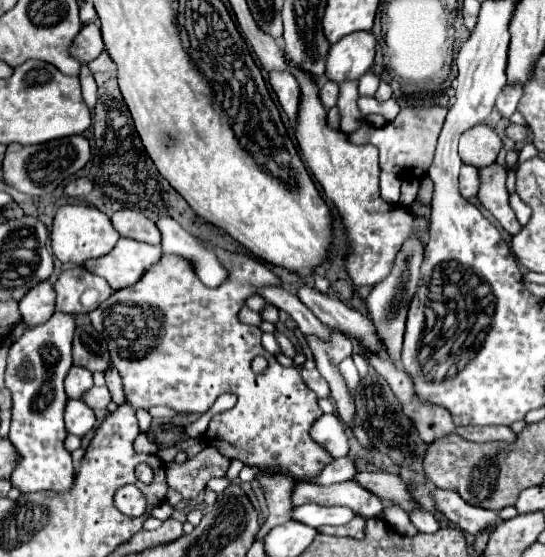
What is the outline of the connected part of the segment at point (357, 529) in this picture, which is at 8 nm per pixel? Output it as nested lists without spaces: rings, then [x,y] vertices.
[[[354,518],[352,522],[344,526],[320,526],[316,528],[320,534],[332,534],[332,536],[352,536],[356,540],[362,540],[365,537],[365,526],[362,518]]]

